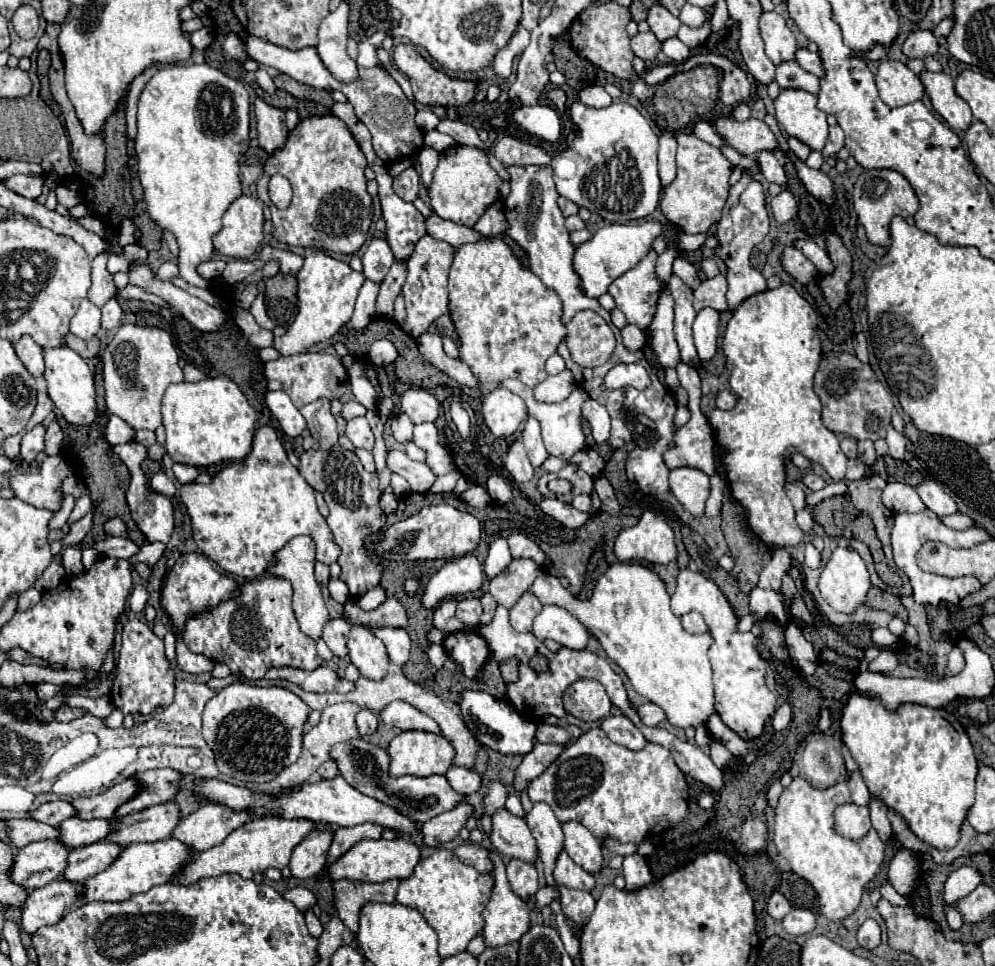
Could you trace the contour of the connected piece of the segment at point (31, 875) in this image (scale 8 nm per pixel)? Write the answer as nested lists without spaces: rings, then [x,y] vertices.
[[[59,841],[29,843],[15,851],[15,863],[9,877],[27,891],[43,887],[61,877],[67,865],[67,847]]]

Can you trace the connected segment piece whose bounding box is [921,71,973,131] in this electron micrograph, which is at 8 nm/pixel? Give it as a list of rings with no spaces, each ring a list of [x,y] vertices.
[[[923,71],[921,83],[923,83],[927,95],[931,97],[933,109],[949,123],[949,127],[967,131],[973,121],[973,115],[971,115],[969,105],[961,97],[955,95],[953,79],[945,73]]]

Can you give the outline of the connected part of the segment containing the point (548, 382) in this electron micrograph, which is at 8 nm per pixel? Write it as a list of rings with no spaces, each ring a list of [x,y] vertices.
[[[565,369],[559,375],[547,377],[535,387],[535,399],[545,401],[545,403],[559,403],[569,397],[569,393],[575,389],[575,379],[569,369]]]

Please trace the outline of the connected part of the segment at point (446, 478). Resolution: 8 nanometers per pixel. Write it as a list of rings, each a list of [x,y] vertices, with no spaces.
[[[451,471],[451,473],[443,475],[443,477],[439,477],[435,481],[435,485],[431,487],[431,493],[451,493],[455,483],[457,483],[457,479],[459,479],[459,471]]]

